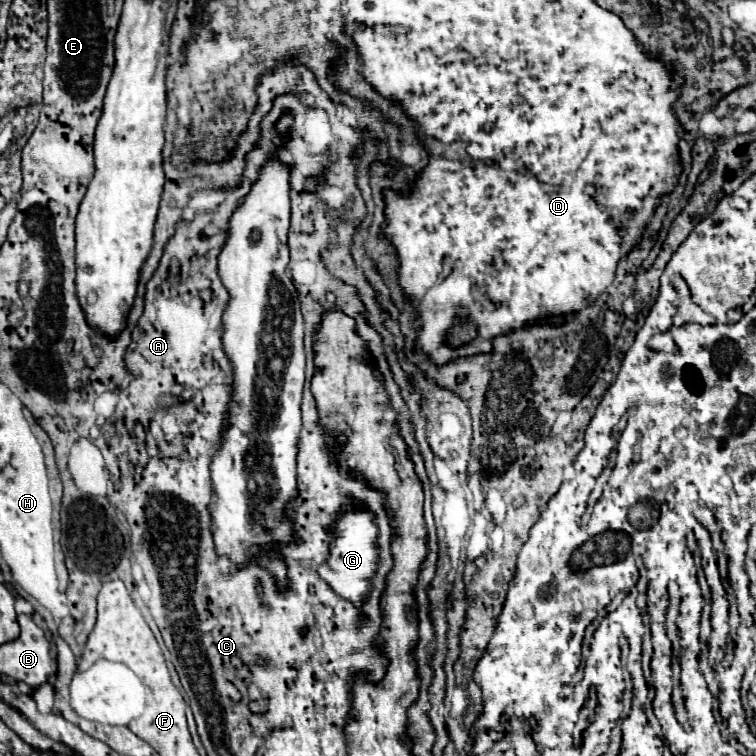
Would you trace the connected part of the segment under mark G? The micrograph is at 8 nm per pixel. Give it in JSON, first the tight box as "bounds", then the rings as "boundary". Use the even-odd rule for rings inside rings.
{"bounds":[320,508,378,606],"boundary":[[[346,508],[336,524],[336,540],[330,548],[330,558],[320,566],[320,576],[336,590],[338,596],[352,600],[356,606],[362,604],[362,600],[368,596],[370,590],[370,578],[376,570],[378,550],[376,550],[376,534],[378,528],[372,522],[372,514],[368,512],[352,512],[352,508]]]}

